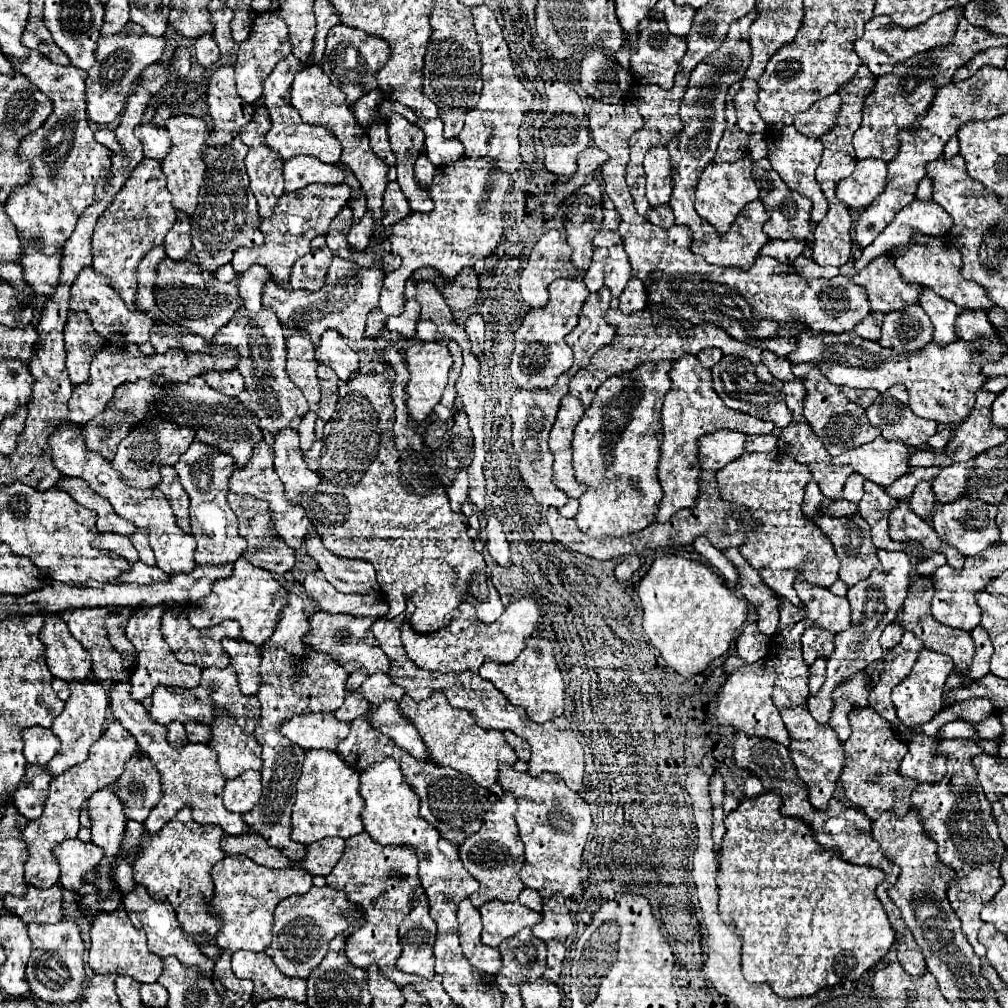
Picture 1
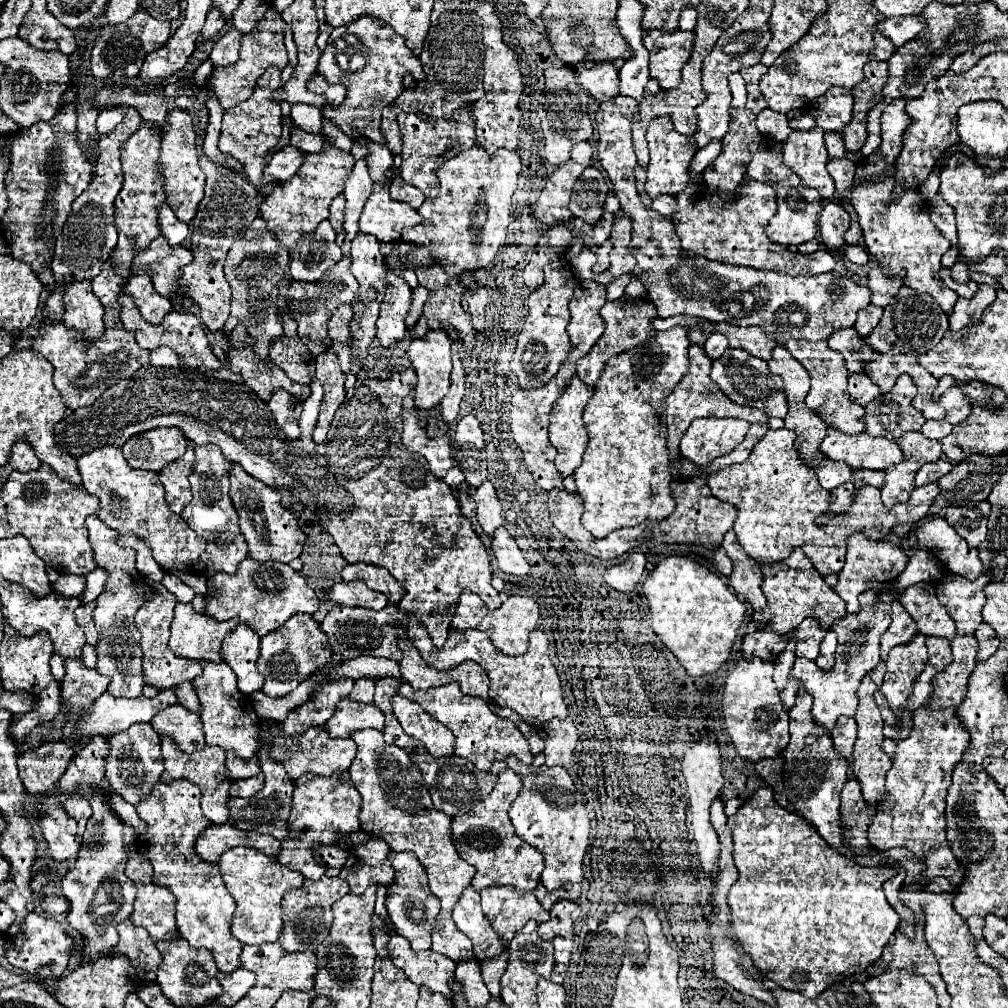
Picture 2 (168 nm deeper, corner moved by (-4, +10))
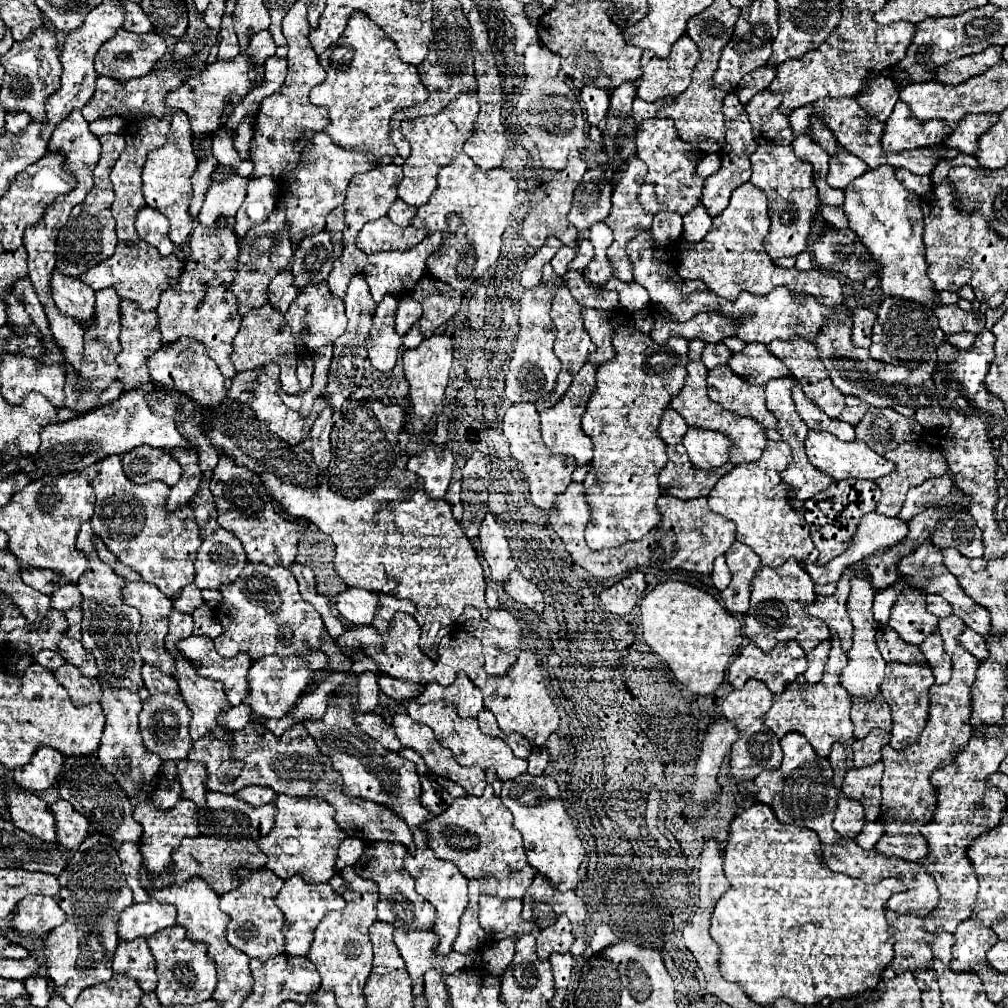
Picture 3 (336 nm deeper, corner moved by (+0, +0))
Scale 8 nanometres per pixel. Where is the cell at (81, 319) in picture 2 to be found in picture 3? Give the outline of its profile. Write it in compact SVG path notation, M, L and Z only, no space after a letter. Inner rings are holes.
M55 272L51 278L51 296L65 316L75 318L77 322L87 322L93 318L95 290L85 286L85 282L79 282L79 278Z

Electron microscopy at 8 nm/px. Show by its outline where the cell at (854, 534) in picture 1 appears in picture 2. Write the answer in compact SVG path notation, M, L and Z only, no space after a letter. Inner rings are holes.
M857 532L857 534L849 536L847 560L845 560L843 570L839 572L839 580L833 586L833 590L845 600L847 612L857 614L857 610L859 610L857 596L861 592L865 592L865 590L869 590L869 582L889 582L889 580L895 580L905 570L905 564L907 564L907 556L905 556L905 552L901 548L897 548L895 544L891 544L887 540L879 540L879 542L867 540L867 538L863 538Z

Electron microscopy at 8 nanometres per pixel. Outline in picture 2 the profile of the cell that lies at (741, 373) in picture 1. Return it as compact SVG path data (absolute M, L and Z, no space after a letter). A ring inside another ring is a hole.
M727 348L721 358L713 360L711 378L729 396L729 400L733 400L735 404L759 408L767 416L785 418L787 400L785 400L785 394L783 394L783 380L769 372L765 360L757 360L755 356L749 356L749 352L745 352L745 350Z

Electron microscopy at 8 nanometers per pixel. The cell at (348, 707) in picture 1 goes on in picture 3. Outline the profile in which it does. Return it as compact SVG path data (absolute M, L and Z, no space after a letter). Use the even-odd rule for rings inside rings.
M363 672L357 682L357 710L359 712L375 712L379 704L379 686L377 676L373 672Z

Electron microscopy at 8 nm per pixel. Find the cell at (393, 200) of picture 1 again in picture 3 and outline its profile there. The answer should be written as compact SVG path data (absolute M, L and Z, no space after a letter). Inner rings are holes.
M397 198L397 200L393 202L393 206L389 208L387 216L389 216L389 220L395 222L397 226L409 226L411 220L413 220L413 214L415 214L415 212L417 212L415 206L409 206L409 204L405 204L403 200Z

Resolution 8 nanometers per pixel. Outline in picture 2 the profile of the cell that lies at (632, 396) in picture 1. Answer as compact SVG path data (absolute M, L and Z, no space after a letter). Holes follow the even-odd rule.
M685 328L657 332L645 346L609 358L595 384L595 392L583 412L589 428L589 446L581 466L575 470L577 492L585 500L581 522L595 538L645 520L663 520L675 508L669 496L665 398L689 368L687 348Z

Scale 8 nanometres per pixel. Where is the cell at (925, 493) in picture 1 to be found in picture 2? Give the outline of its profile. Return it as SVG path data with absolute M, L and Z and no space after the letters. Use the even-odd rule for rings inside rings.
M937 460L937 462L931 462L931 464L925 464L917 476L915 476L915 484L917 486L923 486L923 484L931 484L931 482L937 482L943 474L951 472L953 464L947 462L947 460Z

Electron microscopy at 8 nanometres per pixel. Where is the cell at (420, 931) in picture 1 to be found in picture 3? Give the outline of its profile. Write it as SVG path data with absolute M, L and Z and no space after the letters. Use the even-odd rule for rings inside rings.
M373 842L365 846L363 856L355 864L355 870L361 878L369 878L379 884L379 902L377 902L379 920L391 922L393 926L403 926L405 930L431 930L437 920L437 912L429 902L425 902L425 898L421 898L415 892L415 882L403 868L403 858L405 848L399 848L399 844Z

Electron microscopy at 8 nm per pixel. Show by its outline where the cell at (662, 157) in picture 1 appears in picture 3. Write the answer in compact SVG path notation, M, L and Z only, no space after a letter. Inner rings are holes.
M653 118L643 122L635 142L637 142L637 158L647 164L645 182L641 184L639 192L639 202L643 204L643 208L651 214L657 214L661 210L677 214L689 212L701 198L703 180L695 176L695 168L703 152L697 150L697 146L683 142L673 126L673 120L663 120L663 118Z

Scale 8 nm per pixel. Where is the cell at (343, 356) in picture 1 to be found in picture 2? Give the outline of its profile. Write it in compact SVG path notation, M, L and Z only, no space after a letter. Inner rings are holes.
M339 306L337 312L331 316L331 320L327 322L329 338L333 342L349 340L349 320L351 320L351 306Z

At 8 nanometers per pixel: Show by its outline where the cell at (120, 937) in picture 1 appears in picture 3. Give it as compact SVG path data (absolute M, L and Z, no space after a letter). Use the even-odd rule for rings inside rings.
M145 938L117 944L117 950L113 954L113 972L135 978L143 992L155 990L157 986L155 962Z

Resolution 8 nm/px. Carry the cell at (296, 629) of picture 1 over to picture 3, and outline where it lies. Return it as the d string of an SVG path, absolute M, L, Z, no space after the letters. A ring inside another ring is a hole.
M309 650L309 654L303 656L291 656L281 658L277 654L269 658L259 658L253 662L247 682L249 682L249 698L245 698L245 704L251 706L253 716L265 716L265 718L283 718L291 708L293 702L303 694L303 690L309 684L309 678L313 678L315 672L329 668L329 656L323 650Z

